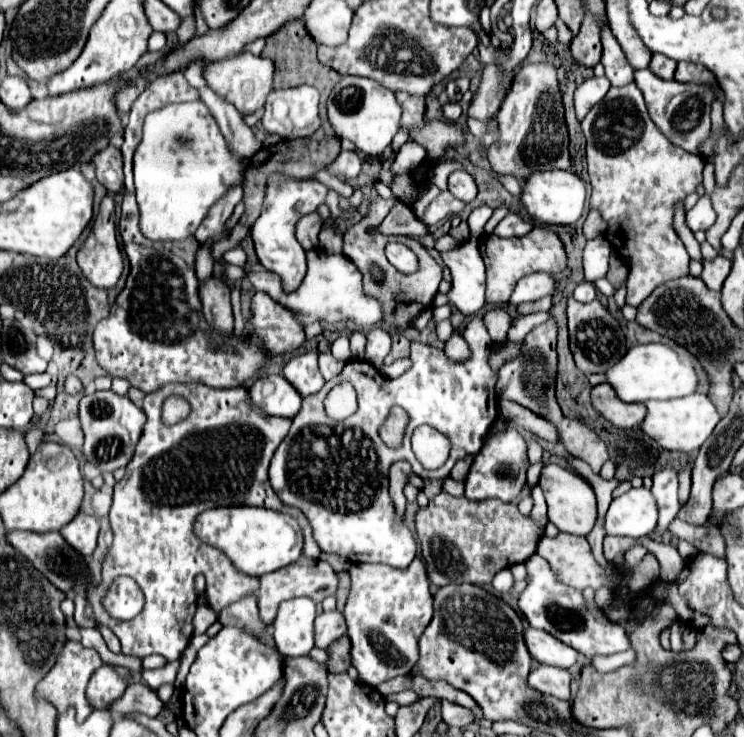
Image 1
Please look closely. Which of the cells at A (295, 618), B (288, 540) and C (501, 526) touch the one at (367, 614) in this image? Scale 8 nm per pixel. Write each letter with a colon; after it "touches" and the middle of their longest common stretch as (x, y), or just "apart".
A: apart
B: apart
C: touches (425, 569)

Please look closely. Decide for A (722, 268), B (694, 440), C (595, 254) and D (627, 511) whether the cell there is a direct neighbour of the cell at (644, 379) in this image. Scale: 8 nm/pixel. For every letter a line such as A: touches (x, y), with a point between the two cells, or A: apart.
A: apart
B: touches (668, 398)
C: apart
D: apart

